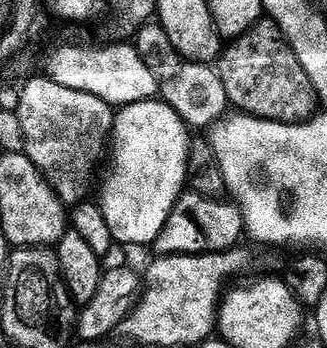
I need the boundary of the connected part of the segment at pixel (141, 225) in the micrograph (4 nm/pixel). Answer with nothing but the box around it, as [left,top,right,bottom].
[99,99,193,246]

